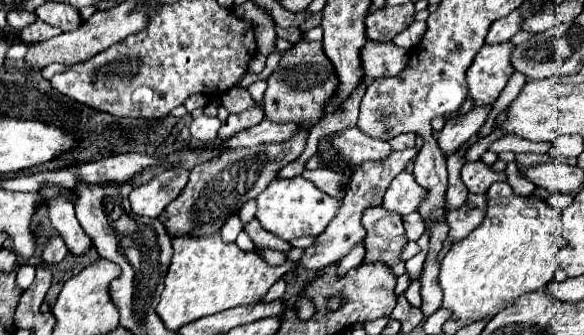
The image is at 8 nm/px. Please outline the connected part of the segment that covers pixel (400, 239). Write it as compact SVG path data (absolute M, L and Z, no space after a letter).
M375 206L363 212L361 224L367 230L365 262L385 262L397 276L401 276L405 272L405 262L399 258L399 254L407 242L401 216Z

